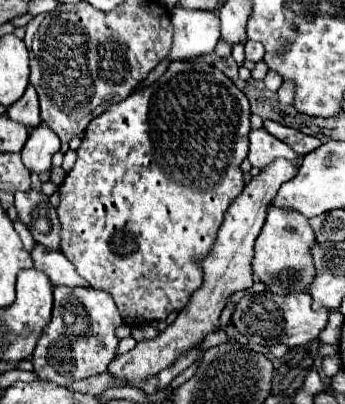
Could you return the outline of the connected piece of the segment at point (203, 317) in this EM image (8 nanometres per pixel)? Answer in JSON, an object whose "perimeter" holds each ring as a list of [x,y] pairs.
{"perimeter":[[[274,159],[266,169],[260,171],[258,177],[252,177],[252,181],[244,187],[242,195],[228,207],[224,223],[218,231],[216,243],[210,251],[210,255],[202,261],[202,269],[204,269],[204,283],[200,285],[198,291],[192,293],[190,301],[186,303],[186,307],[178,313],[176,321],[162,333],[158,333],[158,337],[150,339],[150,341],[140,341],[132,351],[128,351],[126,355],[114,357],[114,361],[108,365],[108,373],[118,379],[118,381],[126,381],[128,387],[140,387],[140,383],[144,383],[148,377],[158,375],[162,369],[166,369],[168,365],[172,365],[182,353],[186,353],[190,347],[198,345],[204,339],[204,329],[206,335],[214,333],[216,329],[226,331],[226,335],[234,337],[234,341],[238,343],[248,343],[236,329],[234,325],[220,325],[220,313],[228,301],[230,295],[238,293],[238,291],[246,291],[252,287],[252,257],[254,257],[254,241],[266,221],[266,213],[268,207],[272,203],[272,199],[276,197],[278,189],[282,183],[290,181],[296,177],[298,169],[302,165],[302,159],[298,159],[296,163],[288,161],[288,159]]]}

